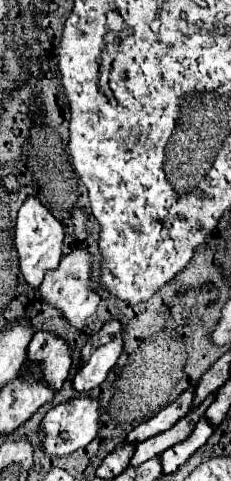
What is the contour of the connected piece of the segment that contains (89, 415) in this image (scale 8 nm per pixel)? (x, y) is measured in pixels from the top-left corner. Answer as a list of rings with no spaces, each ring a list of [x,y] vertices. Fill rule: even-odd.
[[[75,396],[73,400],[51,408],[39,424],[39,432],[43,434],[43,442],[41,442],[43,452],[49,458],[53,458],[53,456],[69,456],[69,454],[85,448],[97,436],[99,416],[101,416],[99,402],[93,400],[93,398]]]

